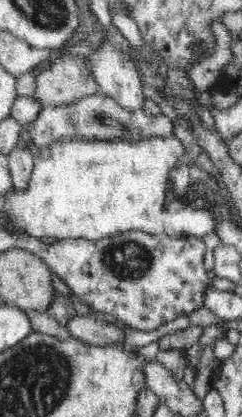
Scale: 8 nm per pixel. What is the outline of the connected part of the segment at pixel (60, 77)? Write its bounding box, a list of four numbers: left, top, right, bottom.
[33,54,102,109]

